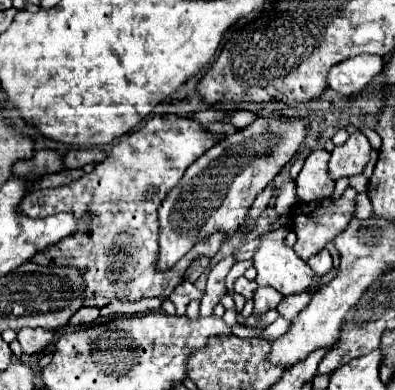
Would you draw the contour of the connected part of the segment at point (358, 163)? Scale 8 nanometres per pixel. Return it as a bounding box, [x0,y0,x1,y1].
[328,132,372,180]

